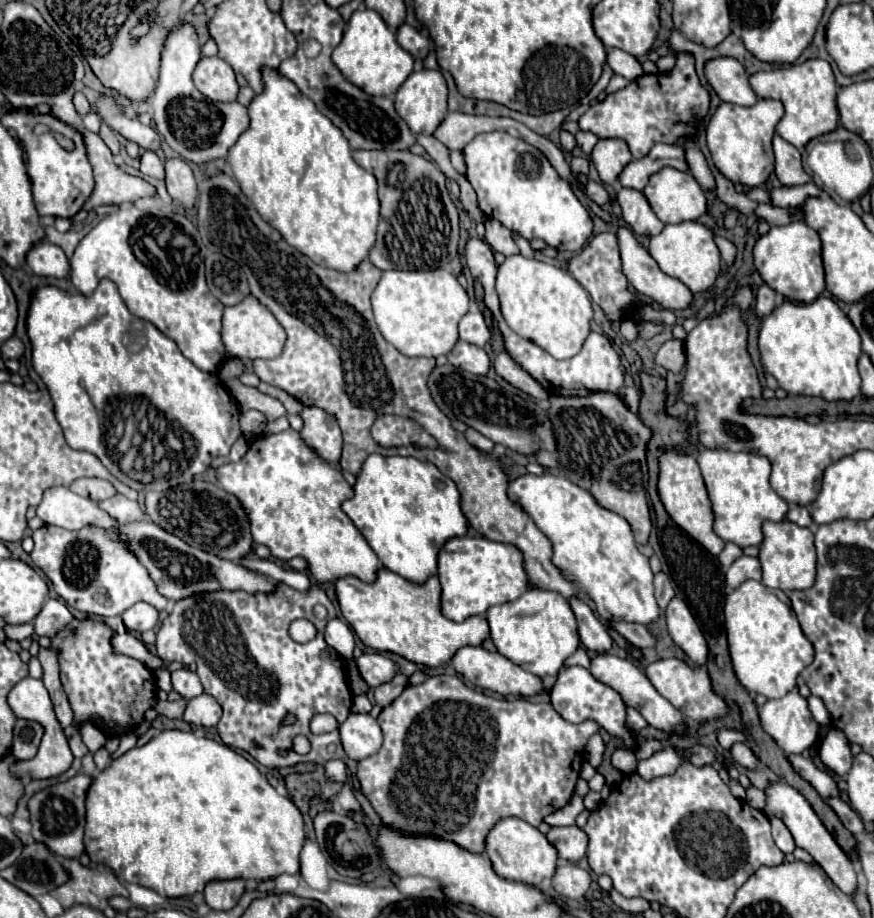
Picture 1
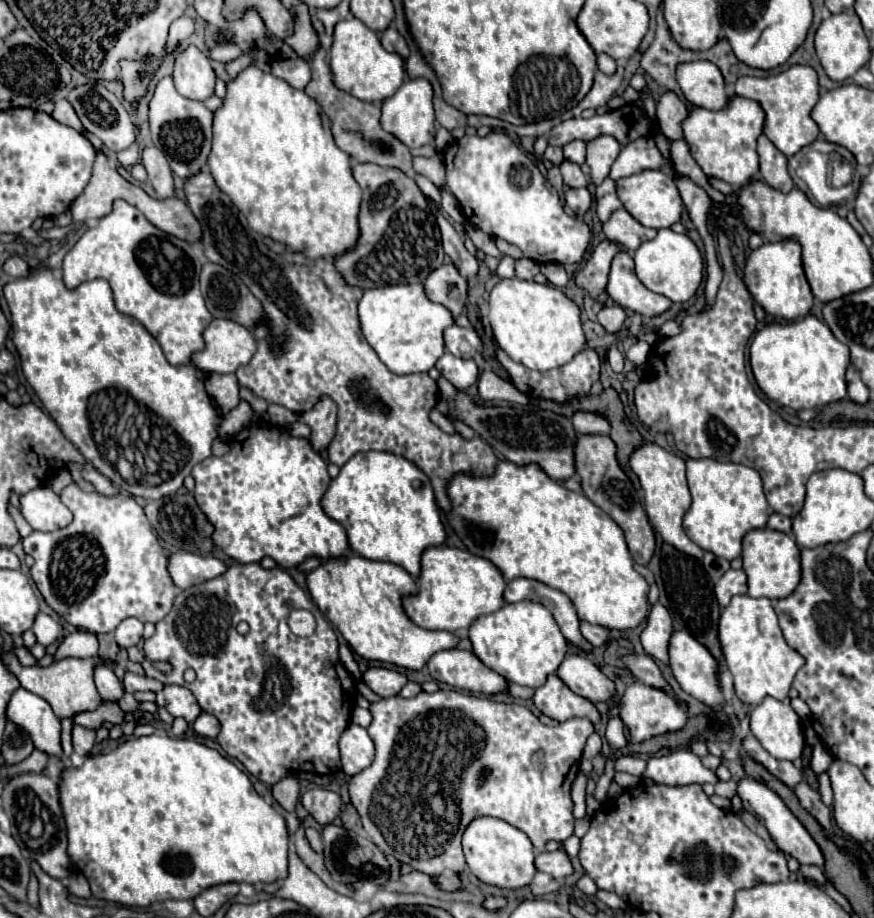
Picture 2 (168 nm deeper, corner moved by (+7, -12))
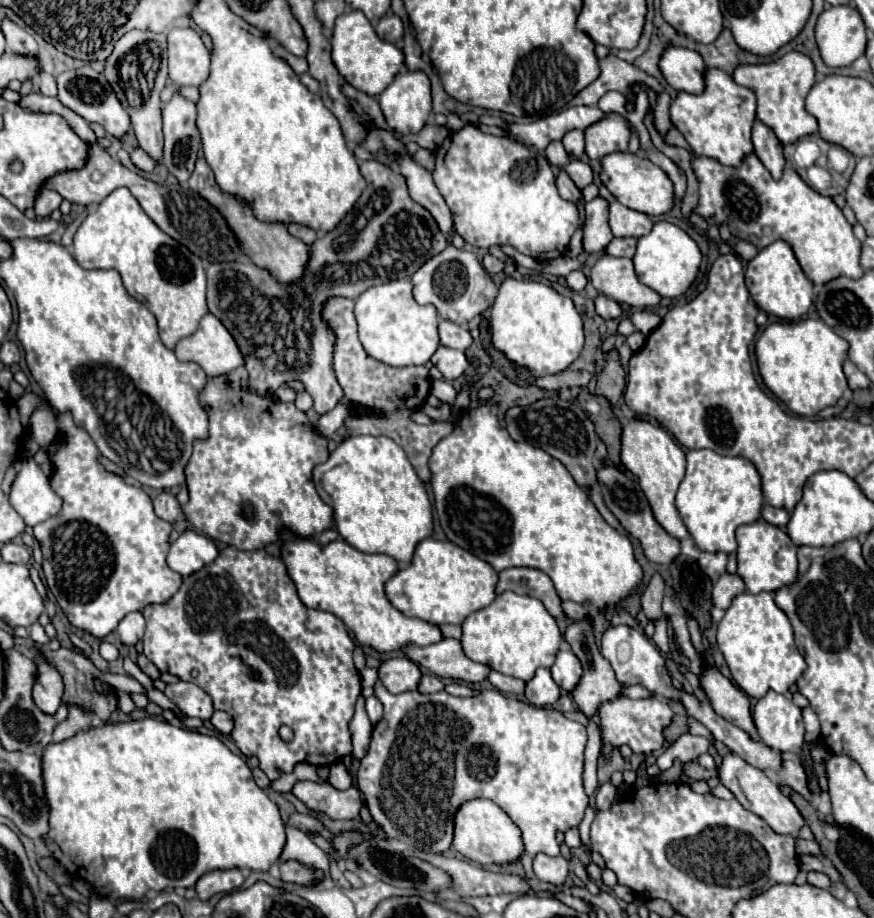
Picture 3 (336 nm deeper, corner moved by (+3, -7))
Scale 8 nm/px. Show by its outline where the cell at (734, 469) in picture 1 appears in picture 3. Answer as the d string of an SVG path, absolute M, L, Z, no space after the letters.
M688 450L686 452L686 476L684 476L680 490L676 494L676 508L680 512L682 522L688 528L690 538L696 542L696 546L702 552L726 552L726 554L736 552L734 530L742 524L756 522L760 518L762 504L764 504L762 480L750 460L720 456L714 450Z

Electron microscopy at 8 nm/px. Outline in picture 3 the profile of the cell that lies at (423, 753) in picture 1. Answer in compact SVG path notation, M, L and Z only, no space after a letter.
M378 680L376 696L384 704L384 718L374 726L372 742L360 760L356 784L362 790L374 822L388 838L400 840L408 848L440 854L450 848L454 830L454 812L462 802L488 798L498 804L520 828L528 854L560 856L556 832L578 826L588 806L582 784L586 726L566 718L560 710L538 708L516 696L504 696L498 690L484 690L474 698L456 698L448 692L390 694Z

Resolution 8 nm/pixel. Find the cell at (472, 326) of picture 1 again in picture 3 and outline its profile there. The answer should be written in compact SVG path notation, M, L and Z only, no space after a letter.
M440 320L438 336L440 336L442 346L456 348L456 350L466 350L472 344L472 336L470 336L468 328L458 326L458 324L450 324L450 320Z

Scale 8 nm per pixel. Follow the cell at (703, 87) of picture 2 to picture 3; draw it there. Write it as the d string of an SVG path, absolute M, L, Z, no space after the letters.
M668 46L658 66L662 76L674 90L684 90L690 94L702 92L702 72L706 70L706 64L702 64L702 56L698 56L698 52Z

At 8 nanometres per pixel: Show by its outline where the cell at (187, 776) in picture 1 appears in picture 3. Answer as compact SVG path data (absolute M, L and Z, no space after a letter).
M142 718L142 720L128 720L128 722L116 722L116 724L102 724L88 730L82 730L74 734L68 740L62 742L48 742L44 756L42 756L42 780L44 780L44 794L46 804L50 810L50 830L42 836L48 850L54 854L54 858L68 870L68 874L74 880L86 880L92 890L98 896L104 898L132 898L142 900L146 894L146 888L152 890L166 890L166 888L192 888L196 880L210 872L210 870L228 870L228 868L248 868L248 870L268 870L272 862L280 858L280 852L286 842L284 834L284 822L280 818L278 806L266 796L262 788L256 786L250 768L246 766L246 760L242 760L238 754L230 752L224 742L220 742L216 736L206 736L200 732L184 730L178 726L172 726L158 718Z

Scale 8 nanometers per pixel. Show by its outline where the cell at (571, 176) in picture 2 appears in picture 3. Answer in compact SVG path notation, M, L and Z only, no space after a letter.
M580 160L568 162L564 168L566 168L568 176L574 180L574 184L576 184L580 190L584 190L584 188L586 188L588 184L592 184L592 180L594 180L594 176L592 176L592 168L590 168L588 164L580 162Z

